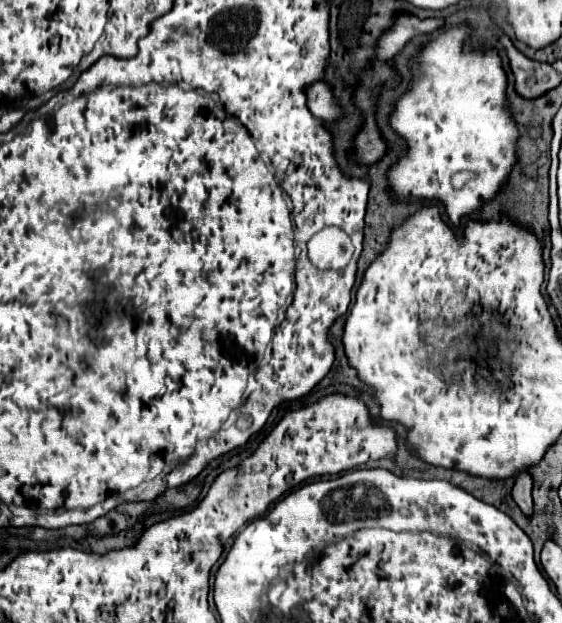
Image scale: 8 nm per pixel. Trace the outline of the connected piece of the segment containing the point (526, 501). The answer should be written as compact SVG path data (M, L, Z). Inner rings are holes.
M521 471L521 475L515 477L515 485L513 485L513 499L515 503L521 507L521 511L525 515L531 515L533 511L533 499L531 499L531 475L527 471Z

